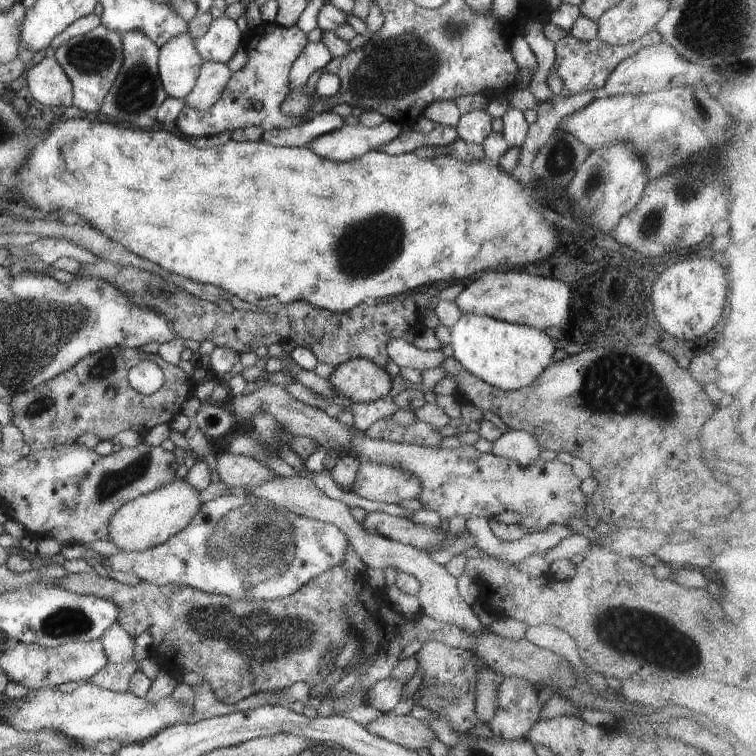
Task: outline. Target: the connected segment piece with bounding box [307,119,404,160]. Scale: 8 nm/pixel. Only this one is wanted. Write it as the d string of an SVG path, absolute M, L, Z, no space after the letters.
M387 119L372 128L362 126L361 123L345 124L333 132L317 136L307 148L329 160L351 160L359 158L368 150L379 149L379 146L393 140L403 129L399 122Z

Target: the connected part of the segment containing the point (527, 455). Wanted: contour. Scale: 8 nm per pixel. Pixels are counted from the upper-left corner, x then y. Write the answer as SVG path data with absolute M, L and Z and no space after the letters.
M510 429L493 443L491 453L526 466L539 457L541 448L533 436L526 431Z

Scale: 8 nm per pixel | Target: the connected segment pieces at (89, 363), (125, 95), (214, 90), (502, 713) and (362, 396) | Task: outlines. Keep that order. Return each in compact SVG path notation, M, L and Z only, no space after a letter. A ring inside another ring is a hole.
M130 347L103 348L81 358L71 366L71 369L57 374L47 382L37 384L34 388L11 397L8 400L12 411L11 424L21 432L24 442L31 451L73 443L85 432L97 434L101 440L110 440L118 432L130 429L143 438L152 427L161 423L168 424L182 411L183 402L193 396L194 386L193 381L189 380L181 368L164 362L157 354L145 354L140 349ZM140 361L153 362L162 371L163 384L149 395L136 392L127 381L128 371Z
M137 30L123 32L120 34L120 40L123 60L98 111L107 118L145 128L156 121L157 108L167 97L157 72L159 47Z
M203 61L193 90L184 98L185 104L201 112L211 108L211 104L221 96L227 80L231 78L231 73L226 64Z
M505 677L499 684L496 710L487 726L502 740L521 739L539 720L540 708L531 683Z
M355 358L335 367L329 383L347 402L369 403L388 394L392 379L383 367Z

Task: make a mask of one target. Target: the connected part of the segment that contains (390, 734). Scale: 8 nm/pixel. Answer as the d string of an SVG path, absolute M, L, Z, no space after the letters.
M381 714L373 722L363 725L371 734L391 743L399 744L403 749L427 750L429 743L436 740L435 732L427 726L428 720L415 720L406 716Z

